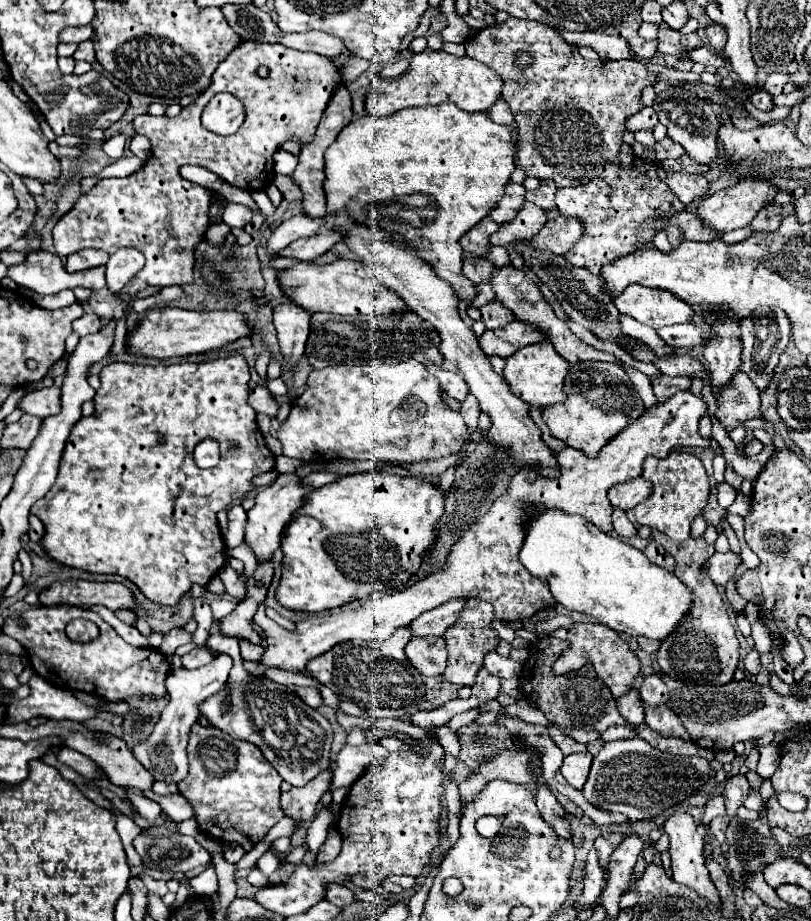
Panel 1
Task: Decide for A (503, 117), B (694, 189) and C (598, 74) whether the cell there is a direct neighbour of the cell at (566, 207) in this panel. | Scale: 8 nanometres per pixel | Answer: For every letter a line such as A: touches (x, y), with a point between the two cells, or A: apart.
A: apart
B: touches (668, 186)
C: touches (591, 179)

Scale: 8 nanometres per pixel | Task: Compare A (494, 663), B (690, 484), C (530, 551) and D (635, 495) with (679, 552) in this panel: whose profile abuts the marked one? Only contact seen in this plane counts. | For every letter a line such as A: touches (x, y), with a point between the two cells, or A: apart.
A: apart
B: touches (669, 537)
C: touches (687, 611)
D: apart

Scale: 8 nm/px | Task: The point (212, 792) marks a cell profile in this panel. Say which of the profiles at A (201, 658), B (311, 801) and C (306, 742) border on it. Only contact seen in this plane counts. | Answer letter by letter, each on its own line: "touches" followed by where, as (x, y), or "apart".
A: apart
B: touches (280, 804)
C: touches (254, 745)

